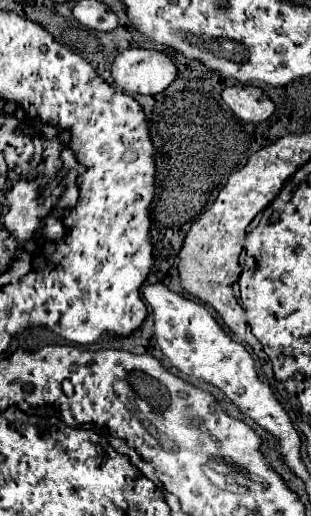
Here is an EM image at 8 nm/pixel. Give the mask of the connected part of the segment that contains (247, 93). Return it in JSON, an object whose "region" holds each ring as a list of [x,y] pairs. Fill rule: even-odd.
{"region":[[[234,85],[222,91],[222,99],[234,115],[246,123],[262,123],[274,113],[274,103],[254,85]]]}

